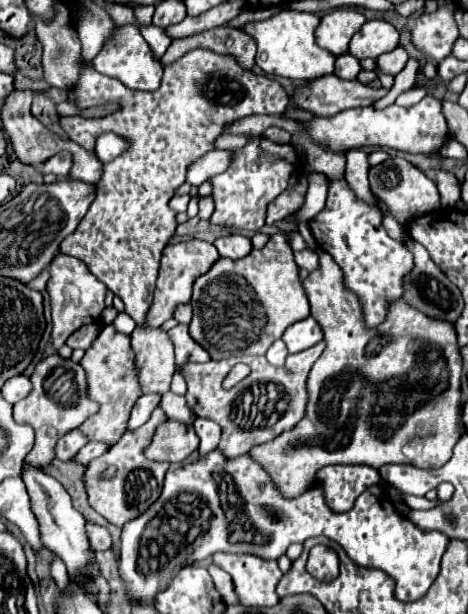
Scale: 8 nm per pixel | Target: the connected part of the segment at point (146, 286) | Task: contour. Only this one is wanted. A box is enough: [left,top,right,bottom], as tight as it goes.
[60,49,290,393]

